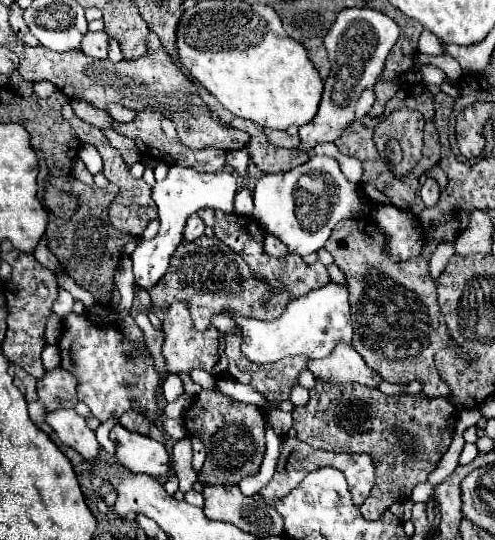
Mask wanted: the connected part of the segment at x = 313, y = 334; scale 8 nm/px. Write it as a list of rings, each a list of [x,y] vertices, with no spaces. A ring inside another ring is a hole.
[[[328,282],[322,288],[310,290],[302,298],[294,298],[284,314],[272,322],[256,320],[256,318],[238,318],[232,312],[224,312],[242,326],[244,344],[242,352],[256,364],[278,362],[288,356],[304,354],[308,358],[324,358],[338,342],[352,342],[352,318],[350,318],[350,304],[348,304],[348,286]]]

